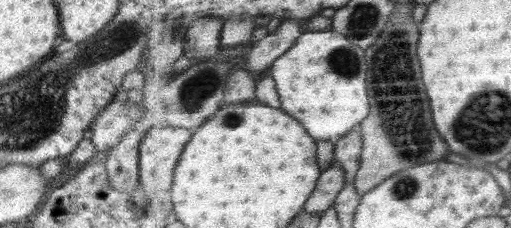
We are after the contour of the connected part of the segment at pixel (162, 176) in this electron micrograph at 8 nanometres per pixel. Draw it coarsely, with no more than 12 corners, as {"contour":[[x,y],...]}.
{"contour":[[148,129],[139,147],[144,191],[168,191],[196,129]]}

